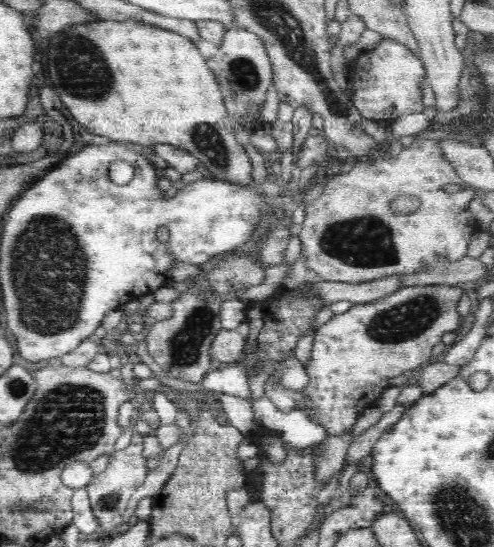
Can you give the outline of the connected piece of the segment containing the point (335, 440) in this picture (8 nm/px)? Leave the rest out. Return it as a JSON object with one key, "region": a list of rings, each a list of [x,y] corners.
{"region":[[[351,428],[346,434],[331,436],[318,444],[317,464],[314,465],[314,473],[318,480],[326,484],[337,472],[345,468],[347,450],[353,441]]]}

